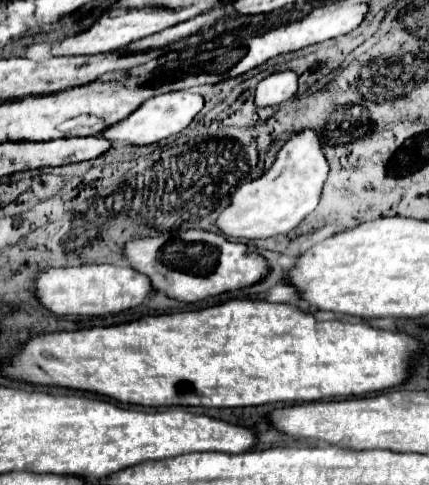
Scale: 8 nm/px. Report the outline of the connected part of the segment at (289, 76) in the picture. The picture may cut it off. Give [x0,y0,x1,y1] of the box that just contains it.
[255,71,297,107]

